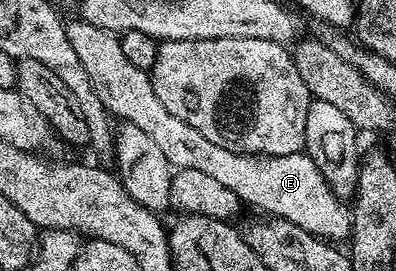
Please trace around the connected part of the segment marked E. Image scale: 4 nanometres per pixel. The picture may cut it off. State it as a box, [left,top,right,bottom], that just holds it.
[65,19,353,243]

